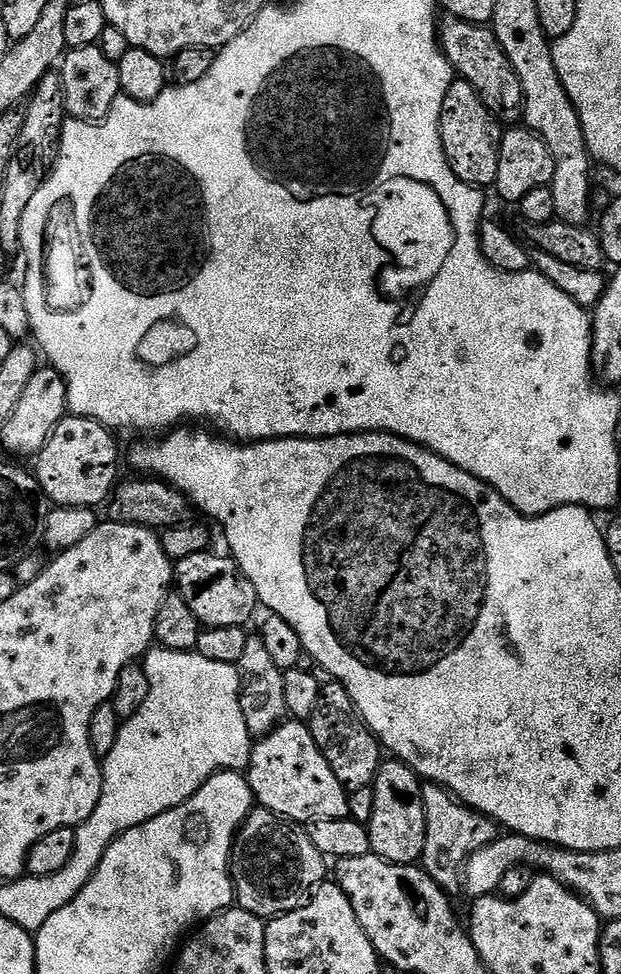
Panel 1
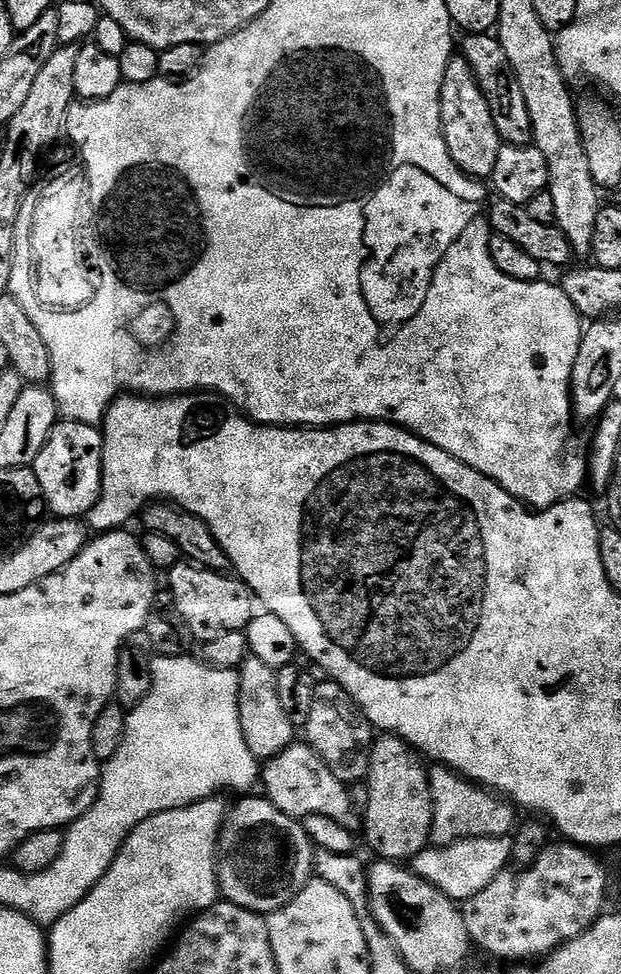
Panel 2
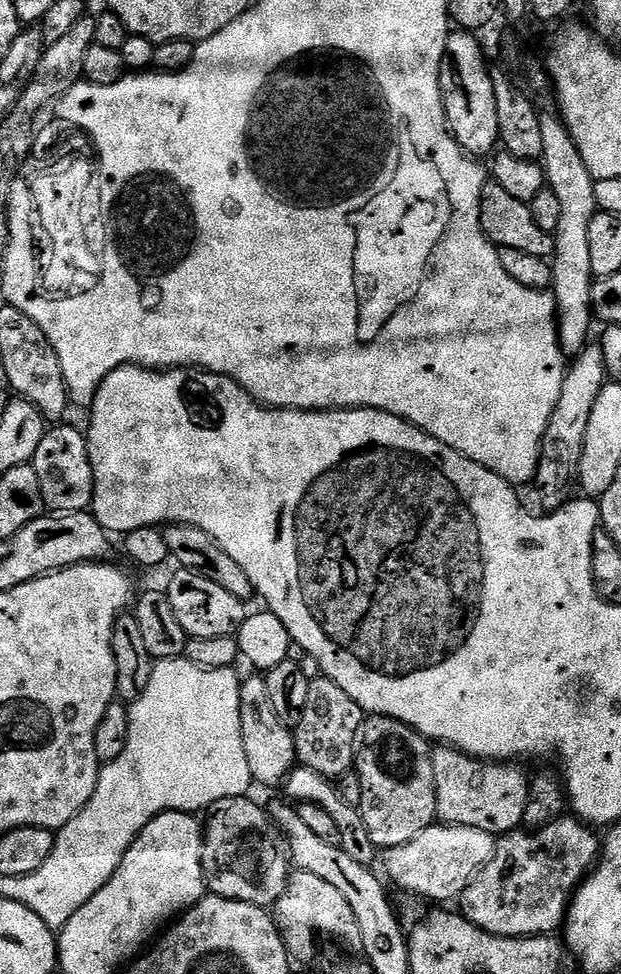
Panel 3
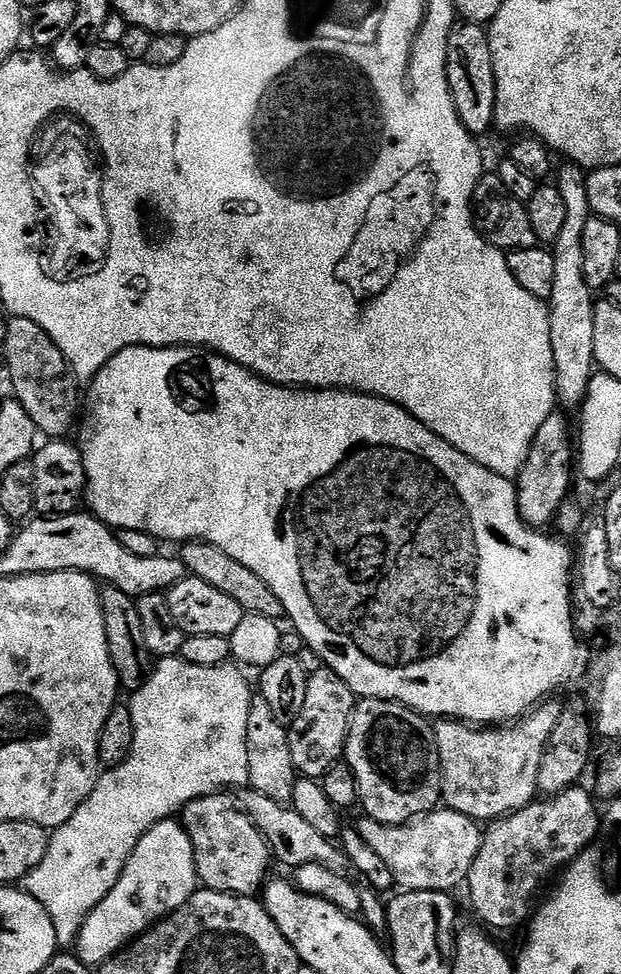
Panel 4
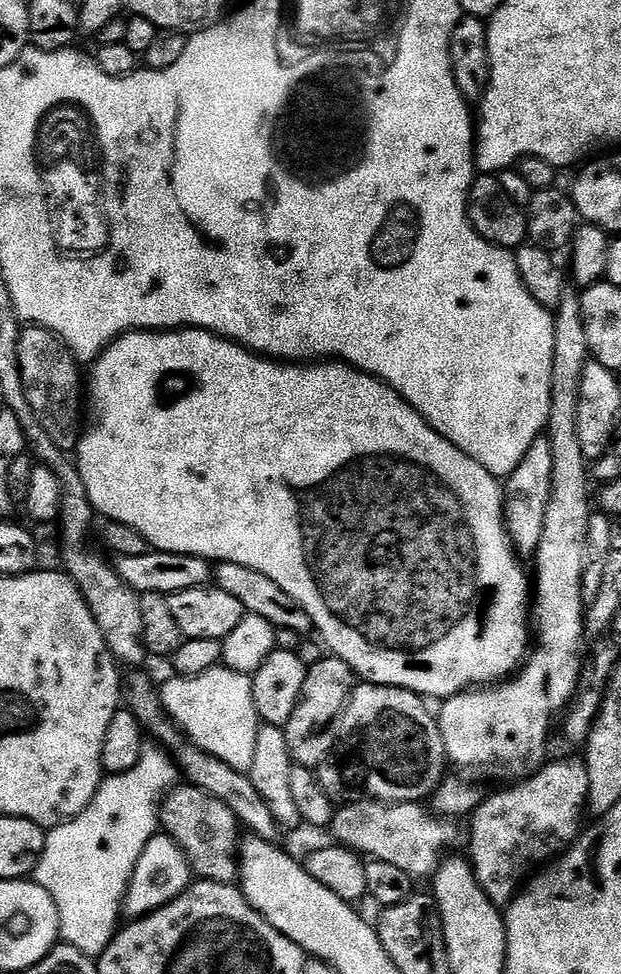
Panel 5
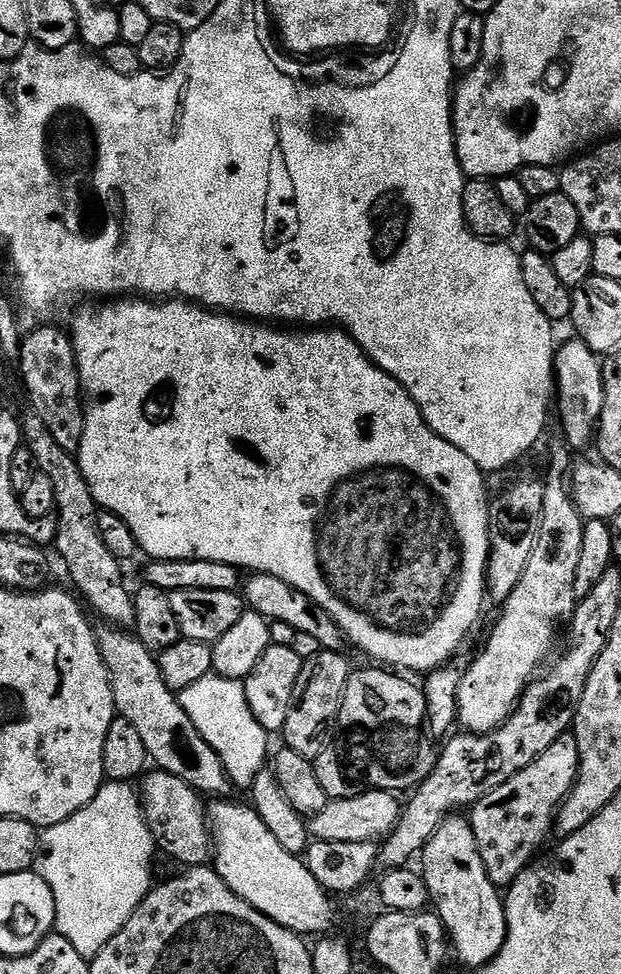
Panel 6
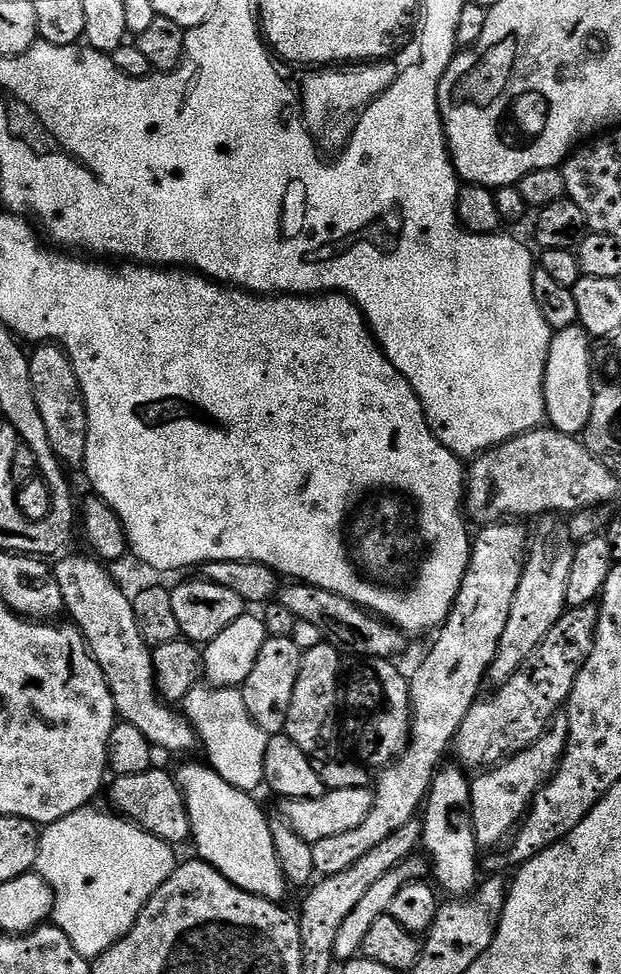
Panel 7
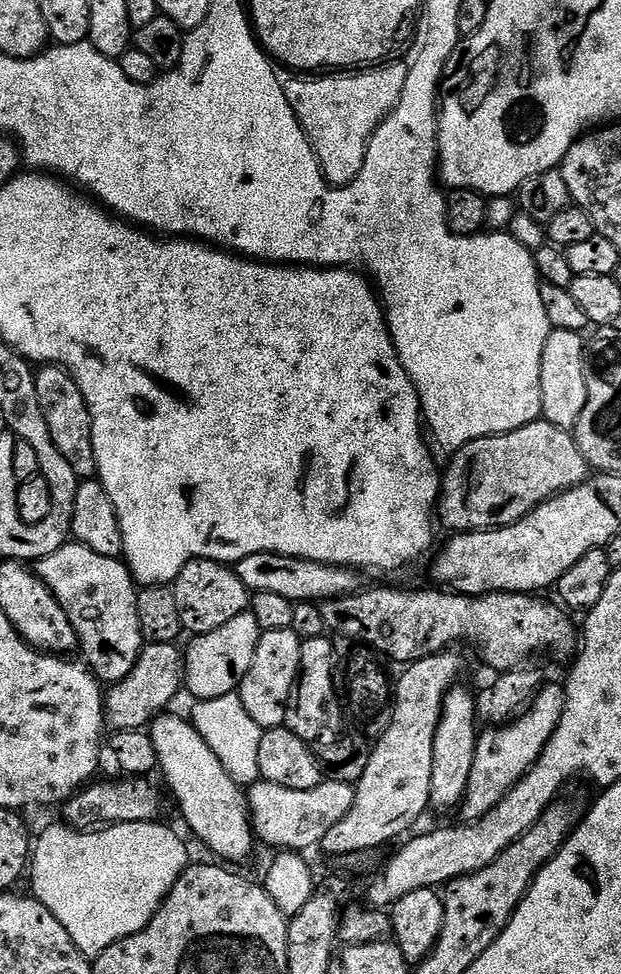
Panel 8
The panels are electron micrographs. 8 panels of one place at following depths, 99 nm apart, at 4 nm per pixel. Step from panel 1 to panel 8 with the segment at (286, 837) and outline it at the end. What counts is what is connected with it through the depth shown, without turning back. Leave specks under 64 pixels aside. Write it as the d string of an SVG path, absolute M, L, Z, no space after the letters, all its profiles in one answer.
M119 778L108 780L105 784L89 783L80 789L75 796L64 801L62 805L63 823L78 832L91 832L107 828L114 824L133 824L146 822L151 824L159 821L160 817L160 792L148 778Z

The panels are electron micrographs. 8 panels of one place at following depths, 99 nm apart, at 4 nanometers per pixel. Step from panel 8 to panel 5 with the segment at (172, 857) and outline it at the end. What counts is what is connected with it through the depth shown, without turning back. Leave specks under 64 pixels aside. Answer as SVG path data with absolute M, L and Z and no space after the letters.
M146 746L134 770L117 776L105 775L90 806L86 806L82 814L58 825L45 835L42 858L36 867L34 880L42 886L42 890L46 890L46 894L50 894L50 898L54 898L60 919L60 940L63 943L93 958L100 957L106 950L121 923L124 896L128 893L134 866L138 866L138 858L142 858L146 842L157 836L160 805L164 803L165 794L176 787L177 783L178 769L171 755L159 746Z

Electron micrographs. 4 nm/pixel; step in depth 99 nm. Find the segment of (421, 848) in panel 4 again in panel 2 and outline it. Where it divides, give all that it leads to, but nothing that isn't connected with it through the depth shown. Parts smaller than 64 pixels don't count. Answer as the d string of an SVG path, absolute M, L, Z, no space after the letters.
M487 836L486 838L470 838L455 840L452 844L429 846L413 856L410 867L426 882L430 882L442 894L452 900L463 902L474 898L474 894L482 894L490 882L500 872L509 867L512 859L512 836Z

